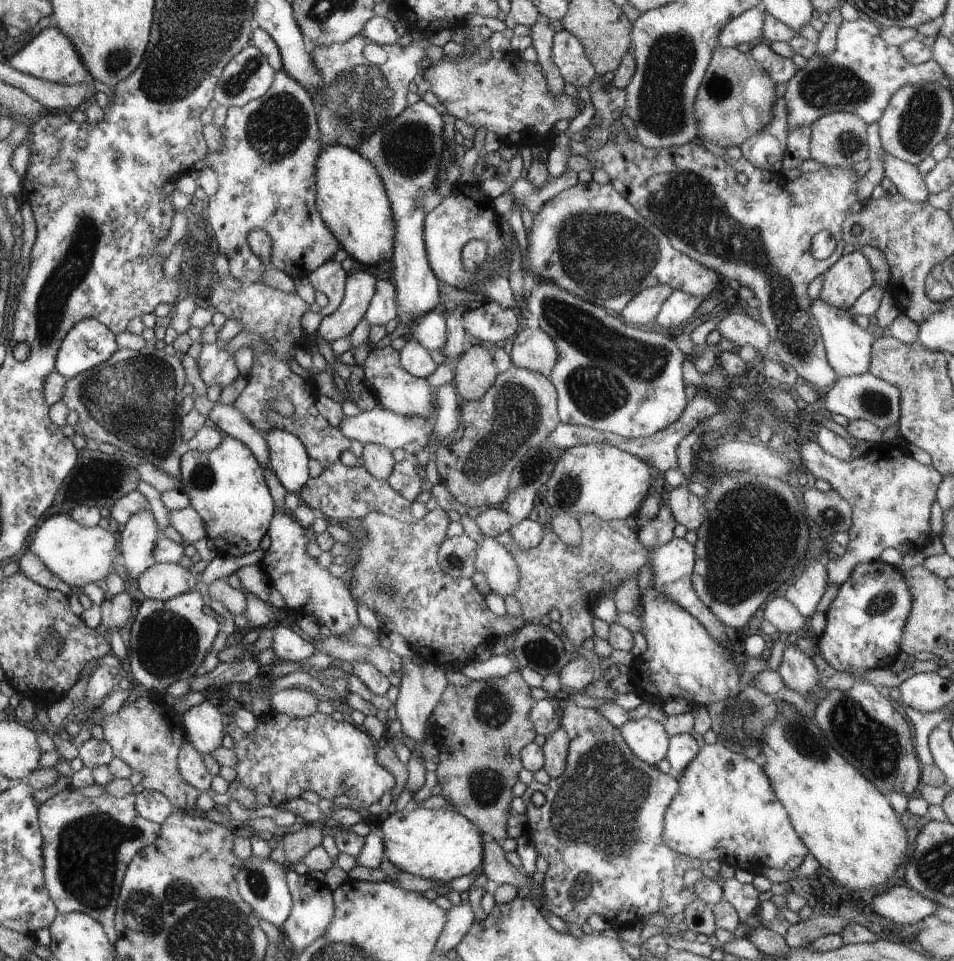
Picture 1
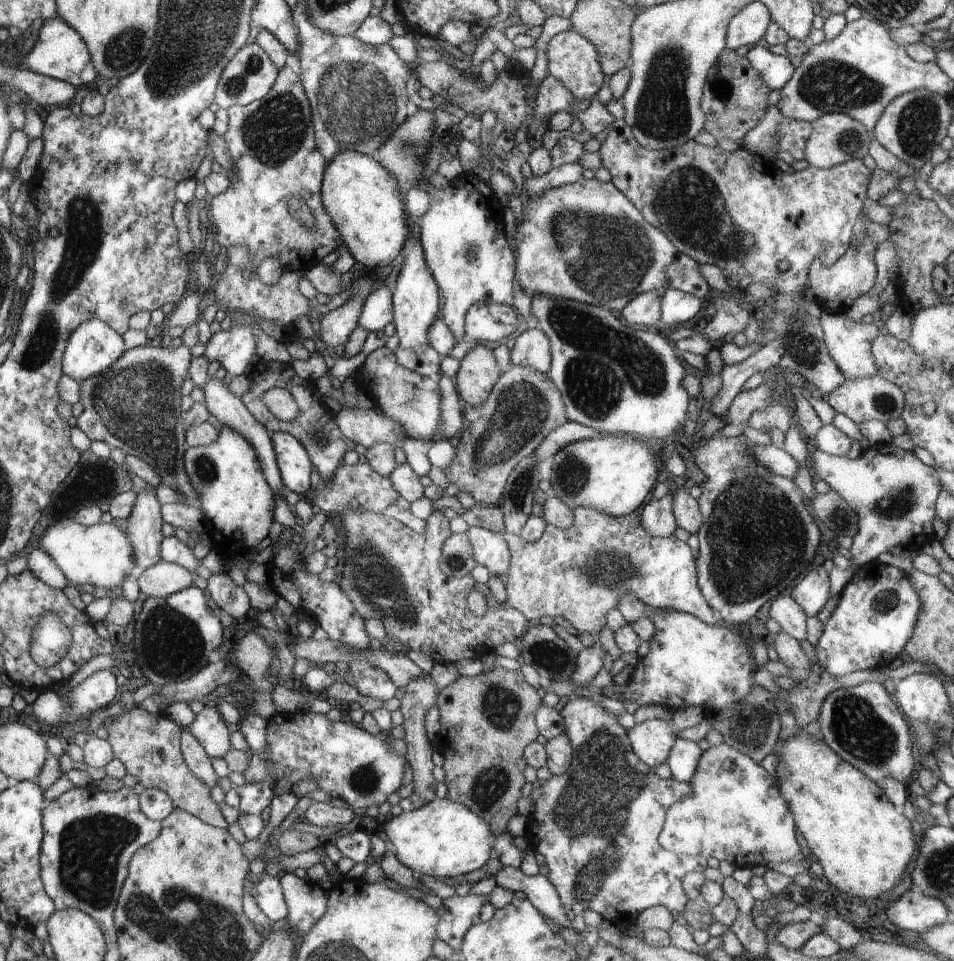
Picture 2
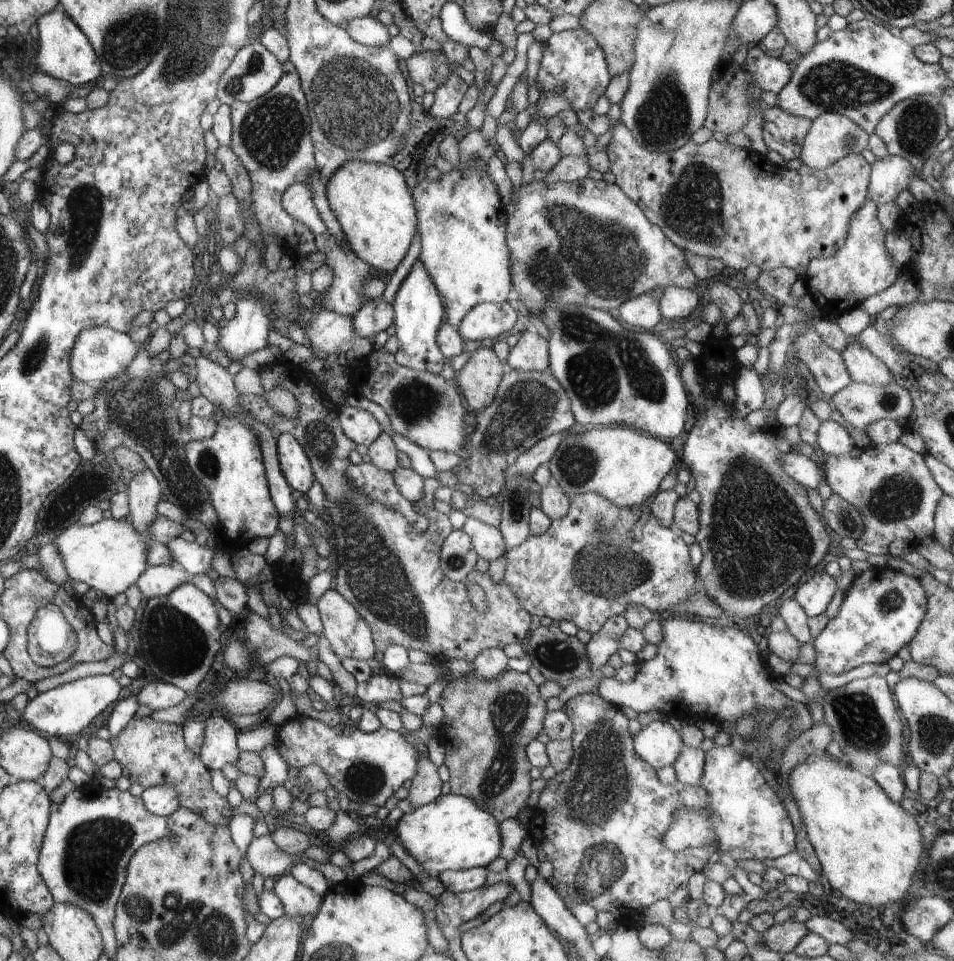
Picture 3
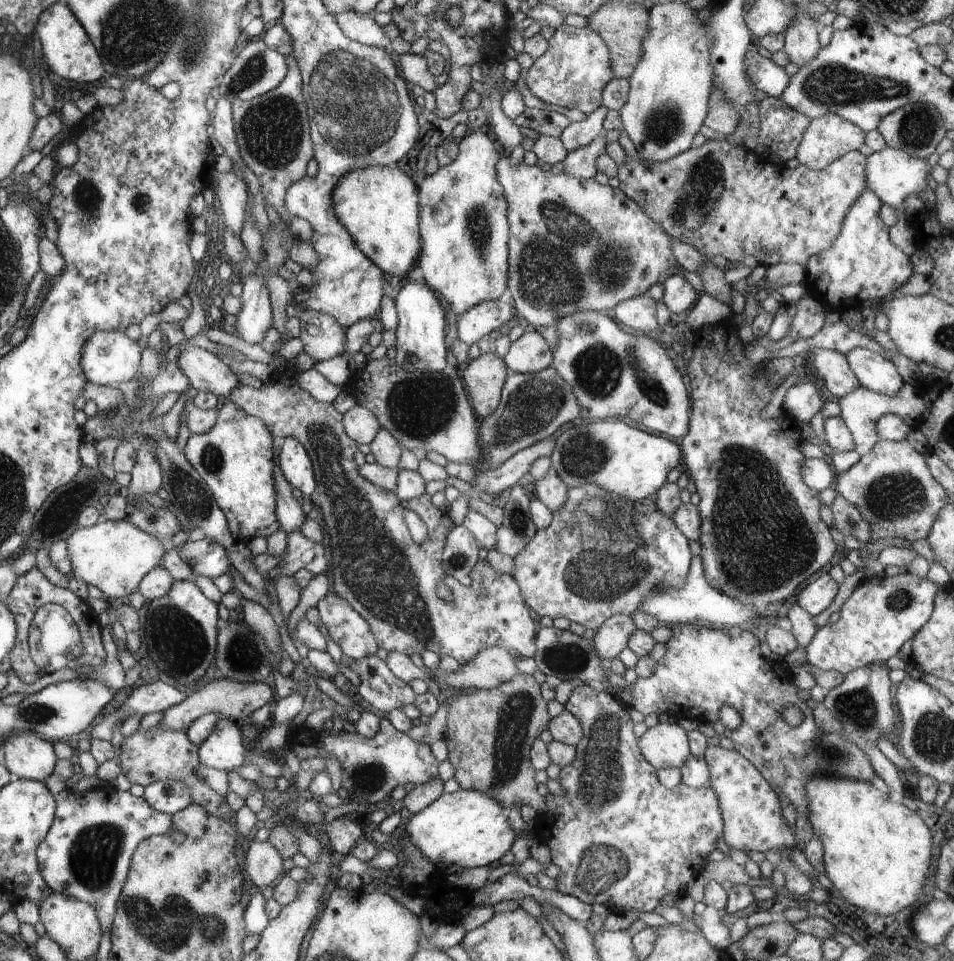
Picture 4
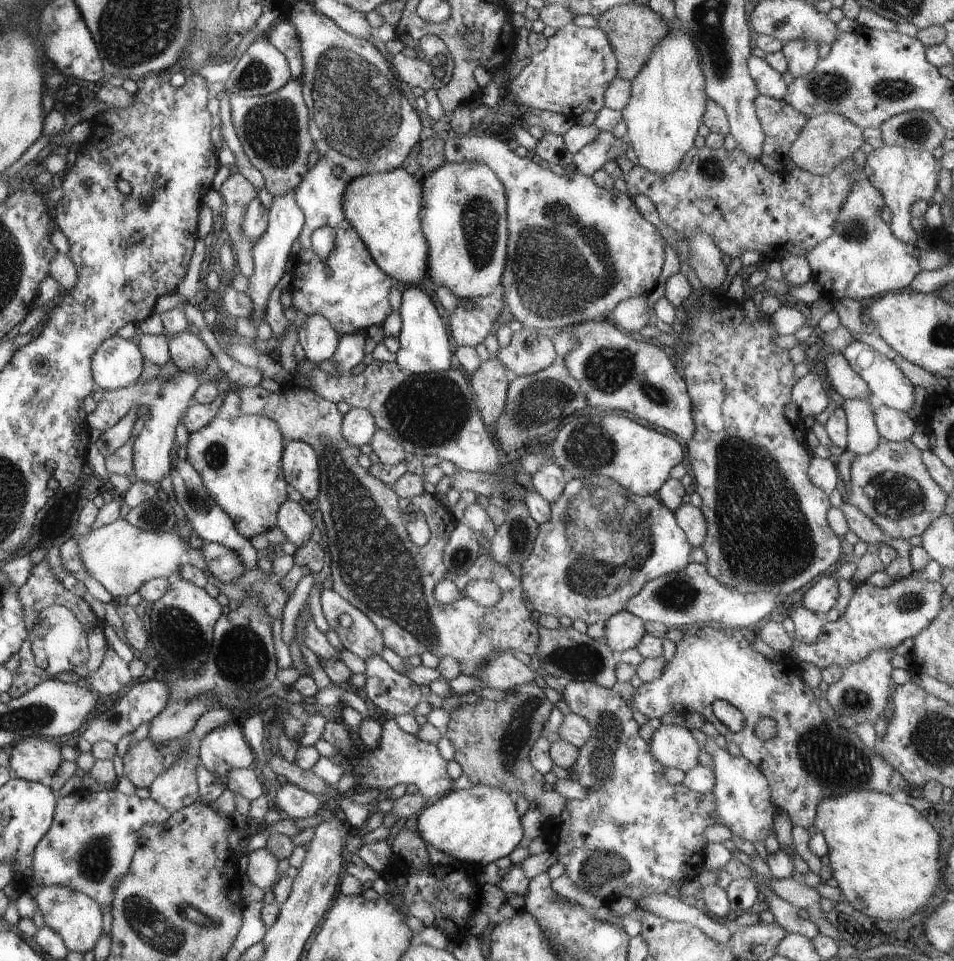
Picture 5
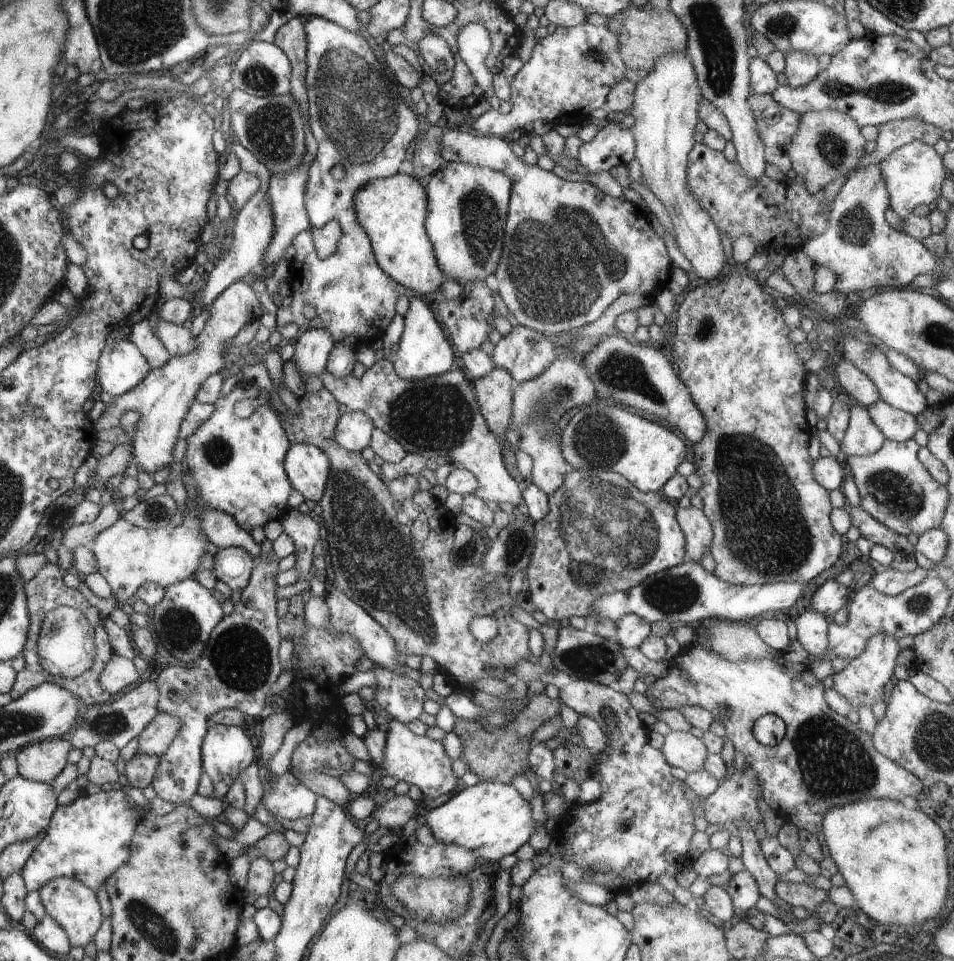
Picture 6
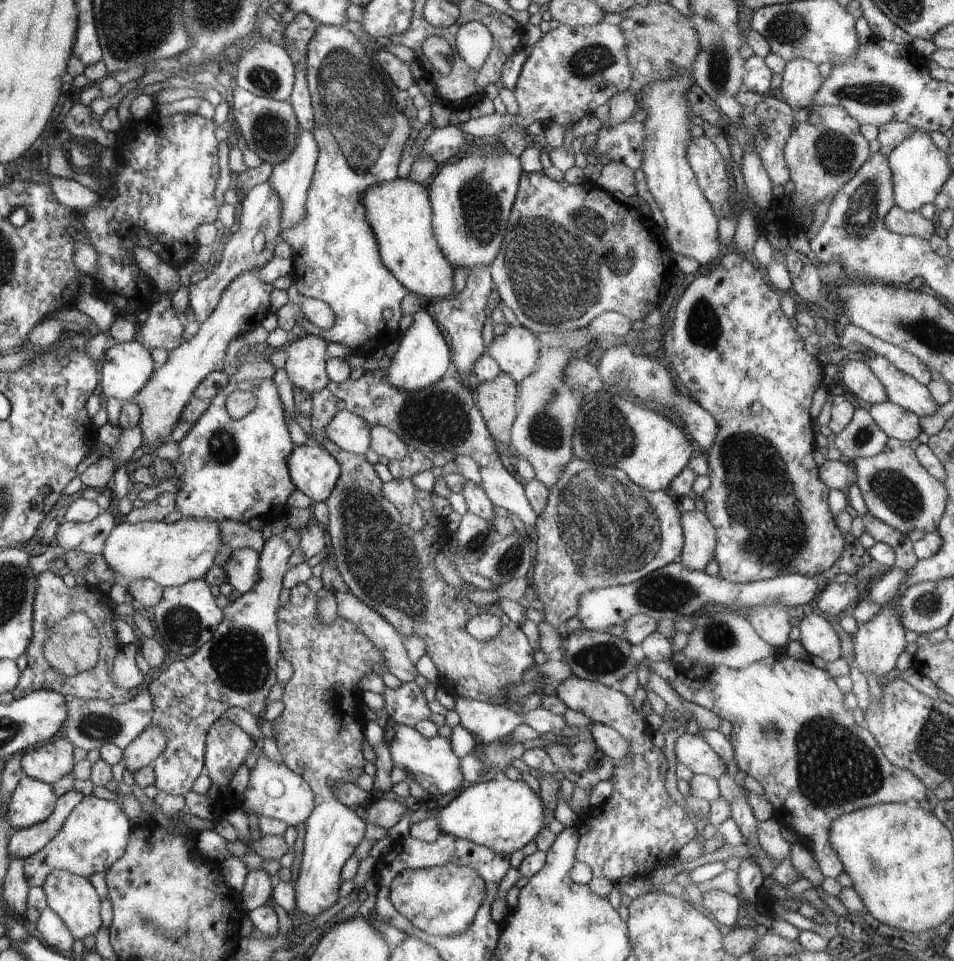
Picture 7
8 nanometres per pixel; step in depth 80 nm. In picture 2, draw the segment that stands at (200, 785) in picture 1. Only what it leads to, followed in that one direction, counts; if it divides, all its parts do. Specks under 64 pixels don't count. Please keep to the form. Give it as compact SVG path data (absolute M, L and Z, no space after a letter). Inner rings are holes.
M184 726L181 729L182 756L184 756L184 762L186 762L188 770L198 780L202 780L208 788L212 789L218 777L212 767L210 756L204 751L202 744L194 738L194 734L190 732L189 726Z

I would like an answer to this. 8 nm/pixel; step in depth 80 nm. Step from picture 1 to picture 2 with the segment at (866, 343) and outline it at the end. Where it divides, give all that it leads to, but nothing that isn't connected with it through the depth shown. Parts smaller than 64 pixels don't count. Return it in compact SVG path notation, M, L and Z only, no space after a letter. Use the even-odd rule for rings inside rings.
M822 309L819 322L824 332L824 341L828 346L828 352L834 358L836 367L840 368L840 372L847 380L858 380L864 376L878 376L880 374L880 368L876 364L871 350L872 340L879 334L876 324L852 322L846 318L846 315L832 314L824 309Z

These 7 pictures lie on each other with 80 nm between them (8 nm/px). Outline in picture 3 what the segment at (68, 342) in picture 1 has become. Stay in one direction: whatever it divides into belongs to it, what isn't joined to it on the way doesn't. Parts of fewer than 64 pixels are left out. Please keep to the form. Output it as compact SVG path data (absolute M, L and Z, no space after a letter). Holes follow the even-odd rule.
M94 326L82 332L74 344L74 350L70 354L70 370L74 381L81 381L90 385L106 382L116 376L120 376L138 356L140 349L138 344L127 333L117 332L107 326Z

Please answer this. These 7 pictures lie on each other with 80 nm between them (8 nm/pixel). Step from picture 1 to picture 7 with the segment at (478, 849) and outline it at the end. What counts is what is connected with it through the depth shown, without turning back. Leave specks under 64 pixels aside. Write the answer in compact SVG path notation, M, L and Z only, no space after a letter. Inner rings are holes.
M504 773L498 774L489 781L474 783L464 788L446 807L439 810L436 819L442 833L485 846L506 856L524 848L528 842L532 842L538 831L550 821L550 817L544 816L542 799L531 790L526 782L512 781Z

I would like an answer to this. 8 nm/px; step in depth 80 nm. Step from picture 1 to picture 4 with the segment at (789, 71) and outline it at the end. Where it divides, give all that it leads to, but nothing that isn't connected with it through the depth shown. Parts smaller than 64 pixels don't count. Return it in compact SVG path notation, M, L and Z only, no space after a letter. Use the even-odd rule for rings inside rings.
M749 52L745 58L746 73L757 90L769 97L779 98L789 84L785 68L778 67L772 60L760 56L758 52Z

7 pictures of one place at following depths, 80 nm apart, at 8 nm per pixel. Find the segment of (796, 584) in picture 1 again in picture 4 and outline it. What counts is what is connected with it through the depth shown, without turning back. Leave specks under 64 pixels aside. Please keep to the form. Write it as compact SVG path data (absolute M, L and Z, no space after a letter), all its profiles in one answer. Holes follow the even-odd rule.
M825 573L814 582L808 584L798 594L796 600L806 612L816 616L824 612L832 604L834 598L836 598L838 588L838 583L828 573Z

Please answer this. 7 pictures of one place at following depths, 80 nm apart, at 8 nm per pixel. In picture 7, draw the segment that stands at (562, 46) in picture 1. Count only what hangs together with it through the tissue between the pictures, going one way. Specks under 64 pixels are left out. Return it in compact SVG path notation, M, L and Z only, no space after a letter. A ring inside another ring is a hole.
M598 23L592 26L579 26L572 28L568 25L559 25L555 29L549 29L533 47L527 49L525 60L518 81L515 86L515 97L519 110L516 115L501 115L492 113L477 119L469 119L467 122L458 124L459 127L470 136L488 138L499 136L508 128L508 124L517 125L526 129L533 122L540 122L544 127L552 123L562 126L570 126L582 120L584 116L590 116L602 104L606 104L618 91L635 87L631 66L626 56L626 37L618 25Z

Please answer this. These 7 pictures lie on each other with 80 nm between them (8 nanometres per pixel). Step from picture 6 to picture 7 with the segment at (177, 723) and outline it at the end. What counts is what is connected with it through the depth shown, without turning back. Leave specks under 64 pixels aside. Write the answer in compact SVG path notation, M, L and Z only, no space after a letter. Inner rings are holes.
M150 724L132 744L123 751L126 769L131 773L139 771L158 758L167 747L167 734L158 726Z

